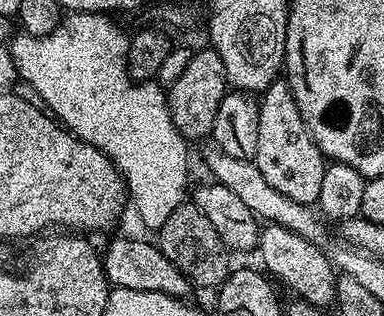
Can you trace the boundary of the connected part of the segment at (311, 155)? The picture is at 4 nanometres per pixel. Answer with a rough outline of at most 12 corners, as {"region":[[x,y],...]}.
{"region":[[288,81],[257,107],[263,180],[287,200],[319,200],[327,159]]}

